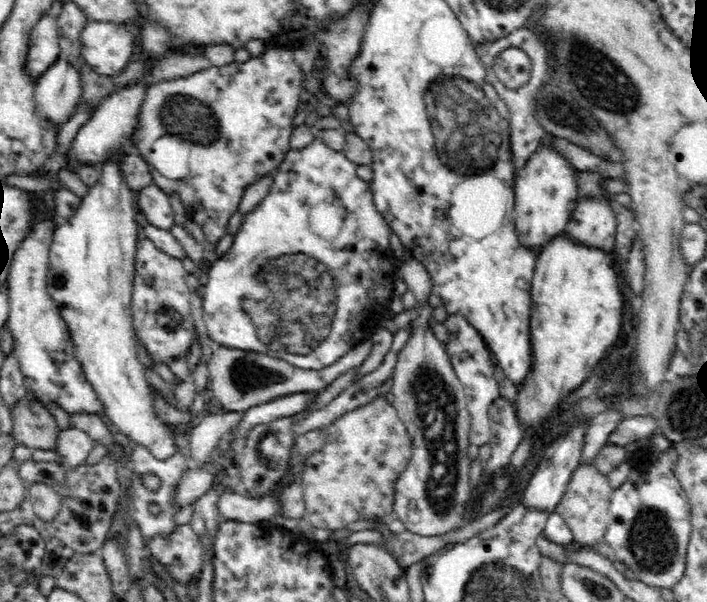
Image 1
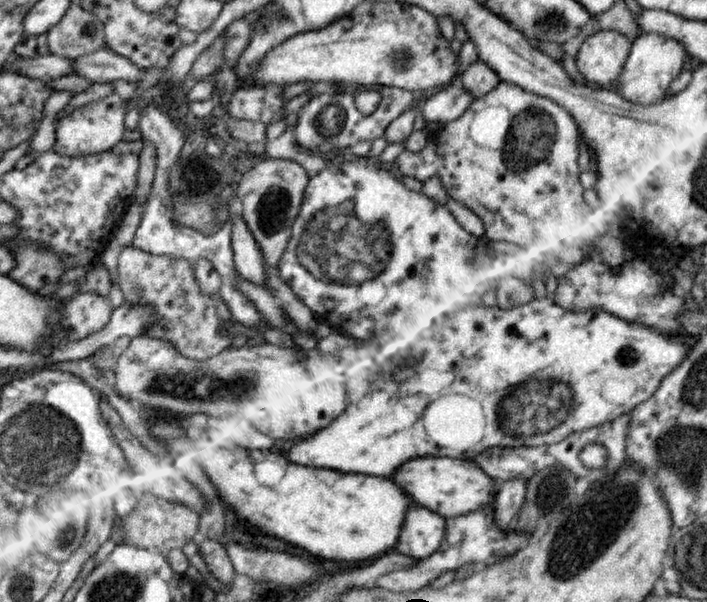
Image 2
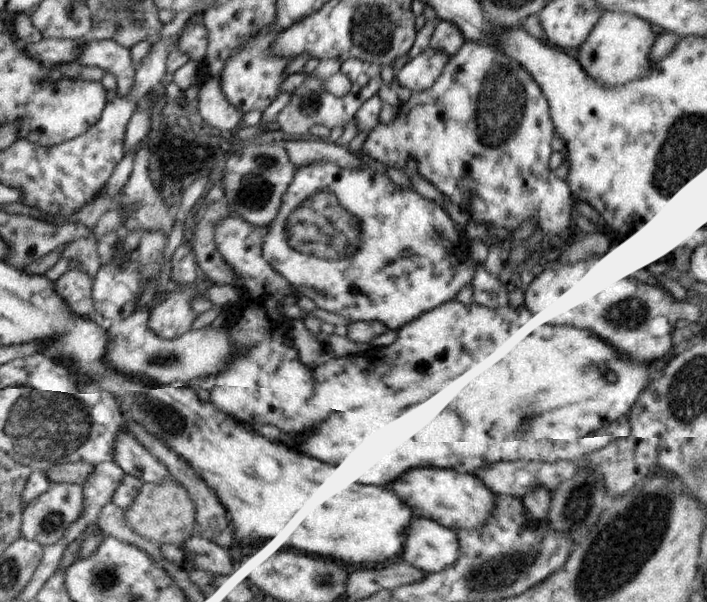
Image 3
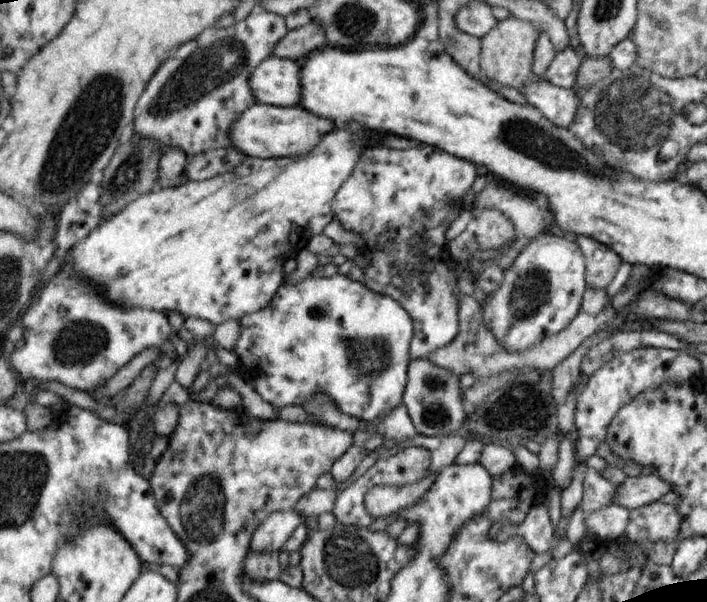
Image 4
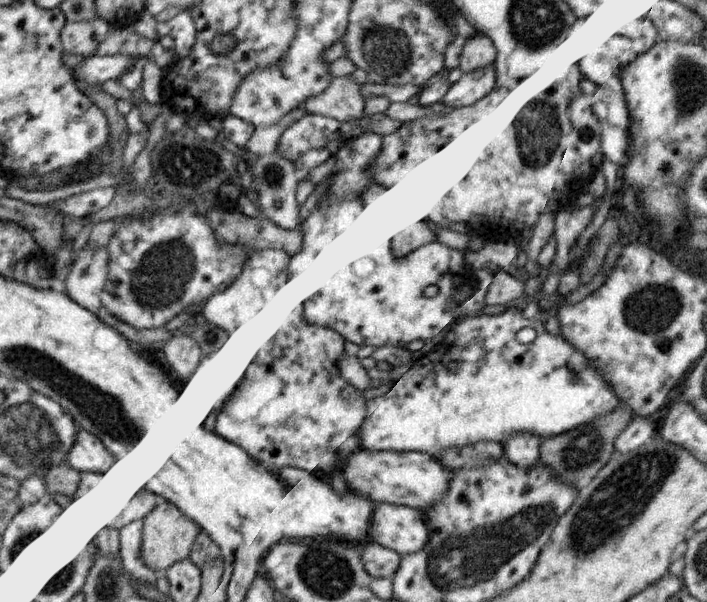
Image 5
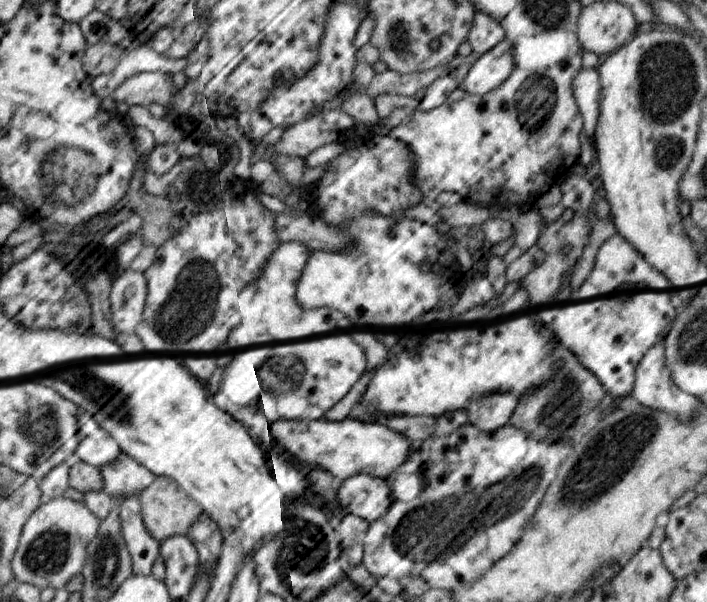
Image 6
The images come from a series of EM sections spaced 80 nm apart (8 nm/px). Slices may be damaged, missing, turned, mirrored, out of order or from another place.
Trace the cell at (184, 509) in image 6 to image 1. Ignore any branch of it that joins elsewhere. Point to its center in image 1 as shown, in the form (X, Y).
(585, 503)

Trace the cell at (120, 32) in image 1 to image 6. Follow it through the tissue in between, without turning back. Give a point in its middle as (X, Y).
(604, 27)

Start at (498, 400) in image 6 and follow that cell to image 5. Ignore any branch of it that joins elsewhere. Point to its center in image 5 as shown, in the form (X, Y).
(523, 450)

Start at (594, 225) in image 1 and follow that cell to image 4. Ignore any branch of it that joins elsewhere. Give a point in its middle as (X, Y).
(276, 81)

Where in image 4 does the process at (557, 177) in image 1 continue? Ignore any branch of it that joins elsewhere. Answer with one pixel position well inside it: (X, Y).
(264, 131)

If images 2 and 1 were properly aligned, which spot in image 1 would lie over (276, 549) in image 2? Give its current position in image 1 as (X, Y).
(608, 381)

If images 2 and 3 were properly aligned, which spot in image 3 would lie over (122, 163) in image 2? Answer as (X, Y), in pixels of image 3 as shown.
(102, 144)

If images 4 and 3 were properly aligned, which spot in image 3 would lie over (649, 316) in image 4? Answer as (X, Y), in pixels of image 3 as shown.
(38, 223)

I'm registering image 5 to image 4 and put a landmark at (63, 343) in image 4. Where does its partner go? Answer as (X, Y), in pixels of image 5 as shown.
(669, 311)

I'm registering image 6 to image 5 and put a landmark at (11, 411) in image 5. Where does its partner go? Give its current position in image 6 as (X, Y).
(29, 407)

